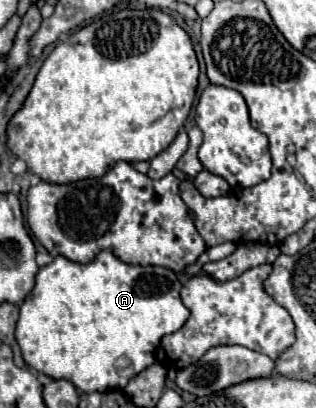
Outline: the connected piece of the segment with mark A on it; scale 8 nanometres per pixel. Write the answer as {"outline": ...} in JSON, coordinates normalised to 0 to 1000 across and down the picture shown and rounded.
{"outline":[[[323,613],[278,647],[177,627],[171,642],[127,657],[114,701],[63,750],[51,833],[95,902],[158,926],[222,931],[253,961],[399,951],[430,917],[487,892],[487,863],[513,824],[557,814],[595,784],[601,760],[576,745],[570,711],[576,696],[538,657],[399,647],[354,613]]]}

